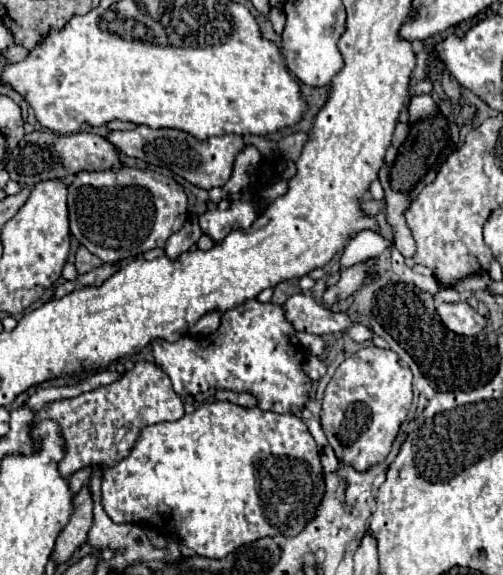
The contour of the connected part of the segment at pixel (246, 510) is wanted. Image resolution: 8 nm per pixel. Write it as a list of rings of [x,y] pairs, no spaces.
[[[210,402],[200,406],[198,410],[194,410],[192,414],[186,414],[184,418],[180,418],[178,422],[162,422],[162,424],[154,424],[154,426],[146,426],[134,448],[130,450],[130,454],[120,460],[118,464],[104,468],[104,476],[102,476],[102,506],[106,508],[108,516],[114,522],[132,522],[132,524],[146,524],[152,526],[154,530],[158,530],[158,524],[162,524],[164,528],[170,528],[172,534],[184,542],[184,546],[190,552],[196,552],[198,556],[206,556],[206,558],[224,558],[230,552],[234,552],[236,548],[244,546],[244,544],[252,544],[258,538],[264,536],[296,536],[298,532],[304,530],[304,526],[308,524],[308,520],[312,518],[316,506],[322,500],[324,494],[324,476],[322,476],[322,466],[318,460],[318,446],[314,442],[314,438],[310,436],[306,424],[294,416],[294,414],[276,414],[276,412],[262,412],[258,406],[254,408],[244,408],[232,402]]]

